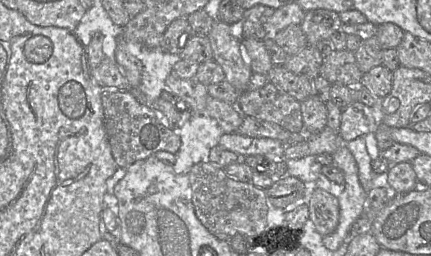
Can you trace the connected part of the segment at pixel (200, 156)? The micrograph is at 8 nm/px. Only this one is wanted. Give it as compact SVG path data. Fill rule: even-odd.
M193 114L181 128L173 131L180 137L181 147L172 166L182 175L187 175L197 163L209 162L210 150L219 145L224 134L216 120L206 114Z

